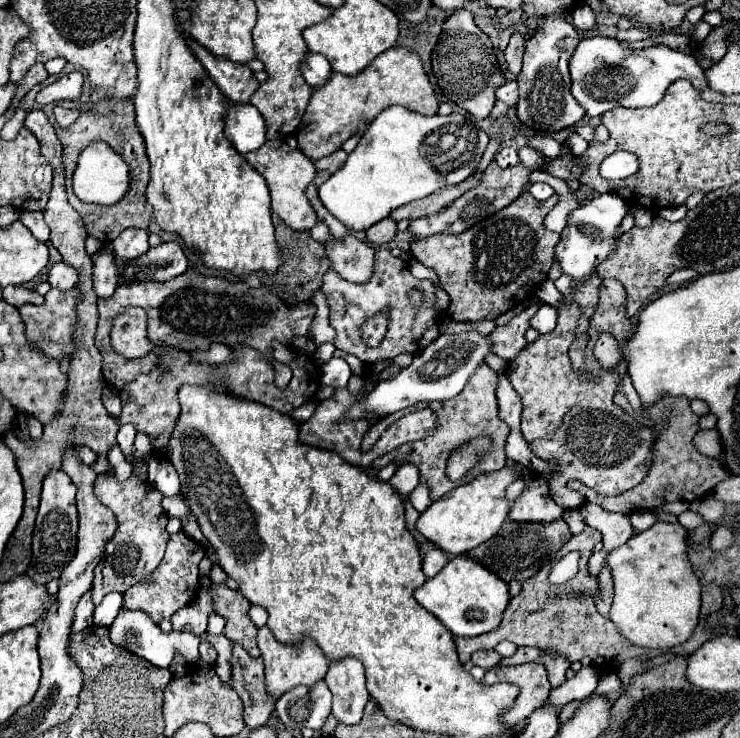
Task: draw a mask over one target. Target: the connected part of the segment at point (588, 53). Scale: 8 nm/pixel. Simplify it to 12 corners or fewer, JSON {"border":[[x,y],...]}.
{"border":[[617,39],[577,45],[571,93],[589,117],[657,105],[697,61],[669,47]]}

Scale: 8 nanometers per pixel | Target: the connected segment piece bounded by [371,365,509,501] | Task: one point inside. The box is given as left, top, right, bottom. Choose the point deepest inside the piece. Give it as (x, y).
(473, 412)

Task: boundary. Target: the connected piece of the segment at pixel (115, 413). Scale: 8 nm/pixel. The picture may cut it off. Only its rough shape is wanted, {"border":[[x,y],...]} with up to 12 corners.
{"border":[[110,389],[102,393],[102,402],[108,413],[118,419],[122,403]]}

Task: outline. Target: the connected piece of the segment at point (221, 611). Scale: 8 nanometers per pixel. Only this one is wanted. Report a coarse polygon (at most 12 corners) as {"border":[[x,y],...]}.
{"border":[[213,585],[215,613],[227,619],[223,635],[259,657],[251,603],[227,585]]}

